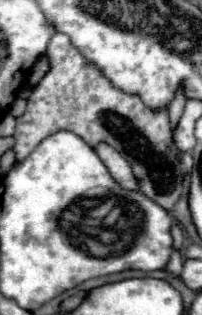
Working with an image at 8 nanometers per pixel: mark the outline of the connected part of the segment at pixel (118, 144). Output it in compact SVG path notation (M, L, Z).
M62 32L54 34L46 56L50 60L50 70L32 88L28 108L24 116L16 120L16 160L26 158L26 154L30 154L46 136L58 130L70 130L78 134L90 146L108 142L130 162L140 192L158 202L162 208L172 210L182 194L184 174L178 150L172 142L168 110L152 110L140 100L140 96L126 94L120 88L112 86L110 80L98 70L98 66L86 62L80 50L72 46L70 38Z

